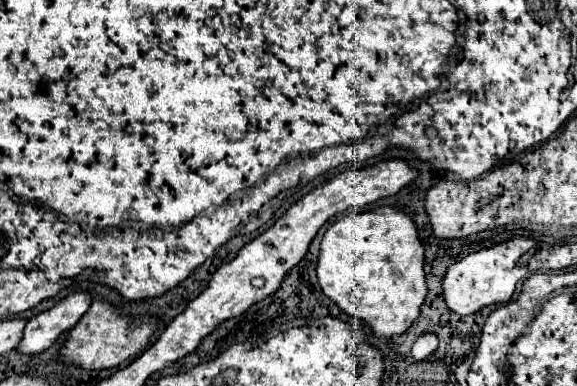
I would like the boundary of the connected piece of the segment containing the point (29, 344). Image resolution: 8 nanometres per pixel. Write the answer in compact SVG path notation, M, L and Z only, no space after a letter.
M77 291L67 295L49 311L31 317L23 329L23 339L19 341L17 351L21 355L37 355L45 351L63 331L69 331L81 319L89 305L91 295L85 291Z

